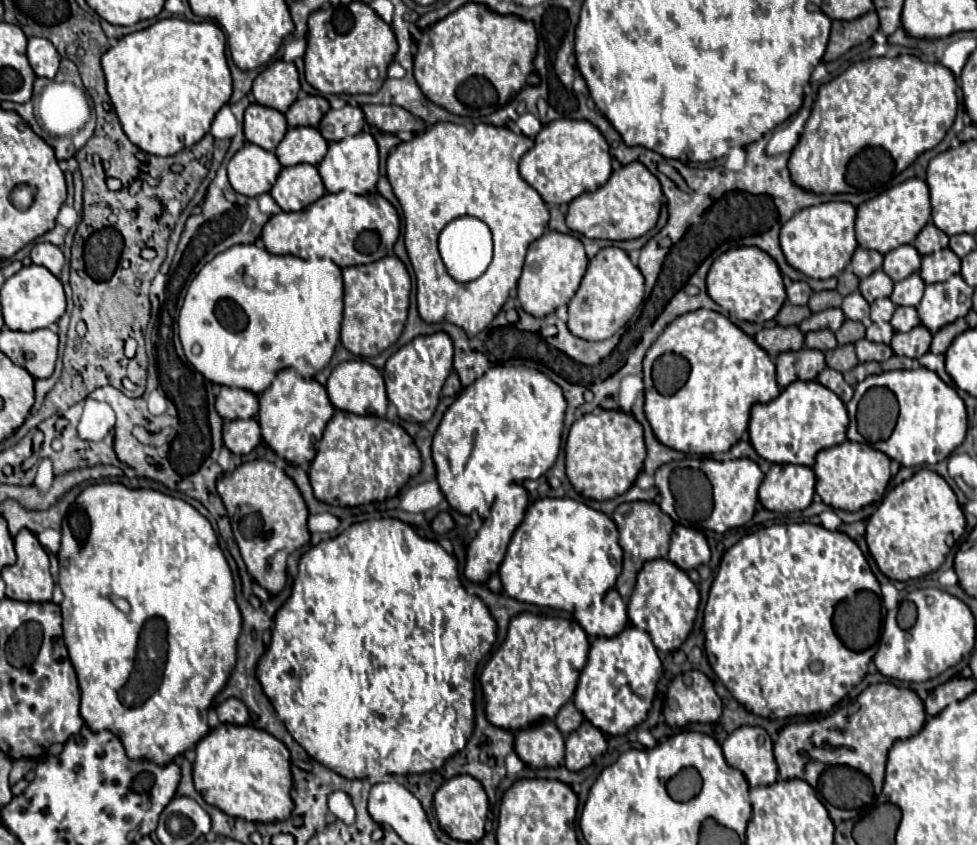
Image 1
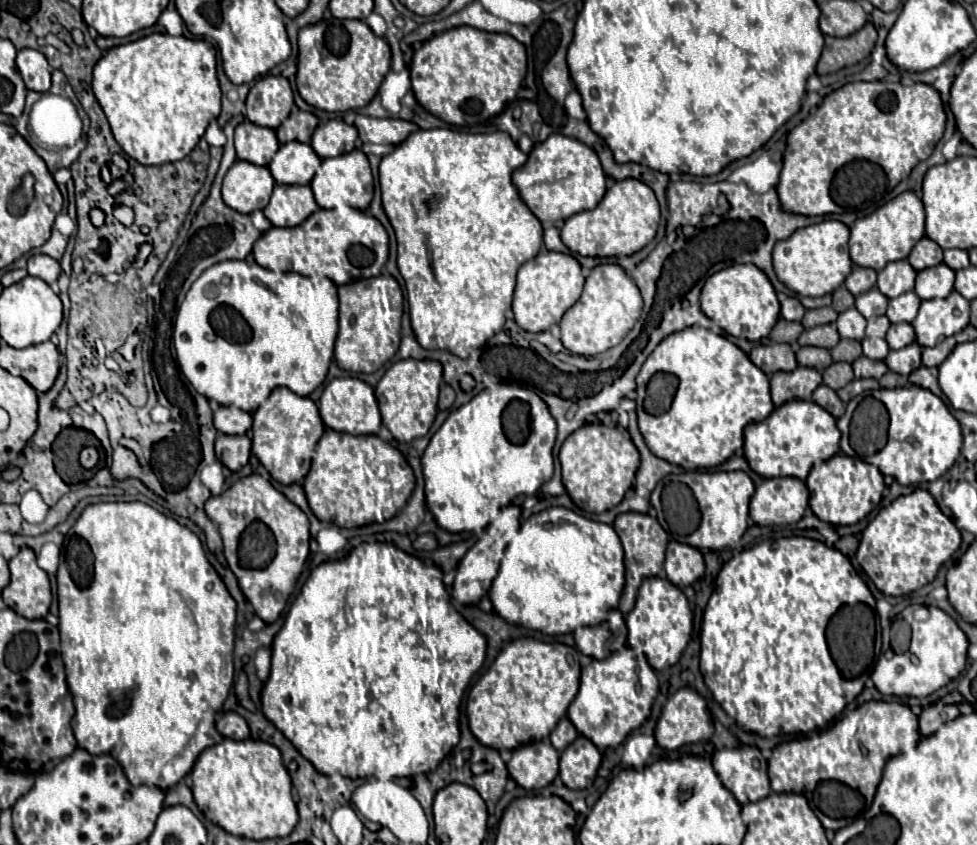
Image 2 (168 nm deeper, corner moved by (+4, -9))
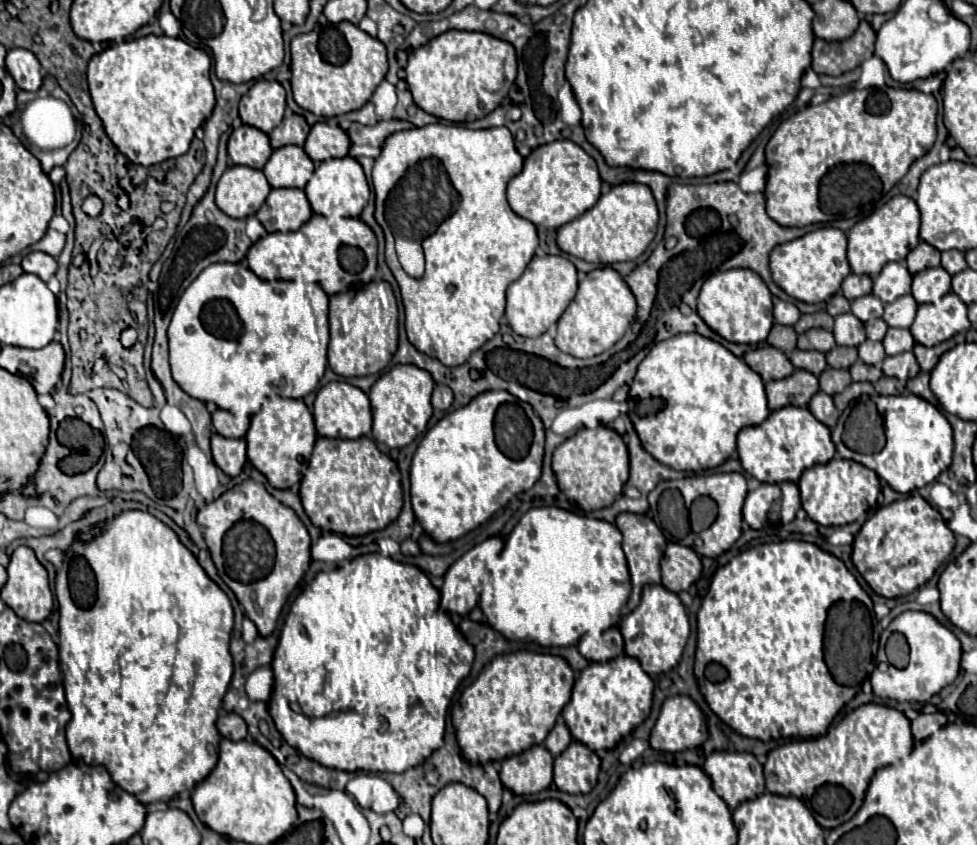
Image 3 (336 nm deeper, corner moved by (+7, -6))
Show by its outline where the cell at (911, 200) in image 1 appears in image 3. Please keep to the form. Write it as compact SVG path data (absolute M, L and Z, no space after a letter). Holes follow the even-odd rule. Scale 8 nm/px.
M898 194L888 200L882 208L872 212L868 218L860 220L848 230L848 262L856 274L876 276L884 264L898 260L902 262L906 254L920 242L920 210L910 196Z

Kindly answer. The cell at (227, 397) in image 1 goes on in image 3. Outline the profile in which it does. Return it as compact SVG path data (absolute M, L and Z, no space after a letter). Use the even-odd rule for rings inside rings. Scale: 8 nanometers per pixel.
M214 410L212 412L212 424L220 436L226 438L242 438L250 426L250 418L246 416L234 416L226 410Z

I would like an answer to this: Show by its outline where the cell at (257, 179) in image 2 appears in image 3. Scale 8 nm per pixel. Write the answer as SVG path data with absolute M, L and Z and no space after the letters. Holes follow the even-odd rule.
M248 166L228 168L216 188L216 204L224 214L232 218L248 218L256 214L266 196L270 194L270 184L262 170Z

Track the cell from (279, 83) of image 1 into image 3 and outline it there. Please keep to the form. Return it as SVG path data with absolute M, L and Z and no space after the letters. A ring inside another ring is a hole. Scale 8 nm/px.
M258 80L240 100L242 122L266 134L280 124L284 110L286 92L276 80Z

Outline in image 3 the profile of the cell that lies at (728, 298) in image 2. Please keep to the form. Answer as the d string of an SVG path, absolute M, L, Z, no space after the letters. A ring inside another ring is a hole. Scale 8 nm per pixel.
M732 268L706 278L698 296L698 314L722 338L740 344L758 344L766 340L774 324L772 294L764 280L750 268Z

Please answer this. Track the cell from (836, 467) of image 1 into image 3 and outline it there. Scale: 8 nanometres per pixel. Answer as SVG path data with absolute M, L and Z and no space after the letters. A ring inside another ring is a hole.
M834 456L826 464L816 464L808 468L802 474L798 488L802 496L802 508L806 510L810 520L822 526L844 526L860 520L868 512L868 508L876 504L880 492L880 480L866 466Z

